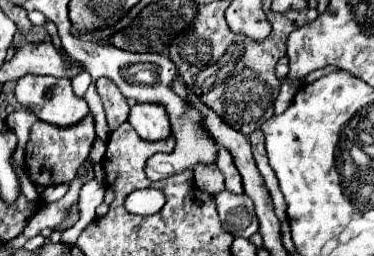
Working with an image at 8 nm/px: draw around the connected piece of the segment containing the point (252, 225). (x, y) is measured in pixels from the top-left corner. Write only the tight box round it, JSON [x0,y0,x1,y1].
[213,190,259,238]

